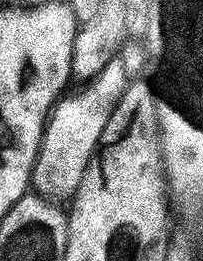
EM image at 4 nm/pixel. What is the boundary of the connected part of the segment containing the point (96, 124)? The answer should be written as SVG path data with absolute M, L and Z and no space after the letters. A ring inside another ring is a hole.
M122 57L109 60L105 68L90 82L80 85L80 90L64 93L51 109L47 117L47 127L43 129L43 139L39 145L39 155L31 173L31 186L34 193L52 200L70 200L74 198L81 184L81 176L85 176L85 168L94 156L101 140L101 132L105 132L105 124L109 124L110 114L121 100L127 88L129 75Z

